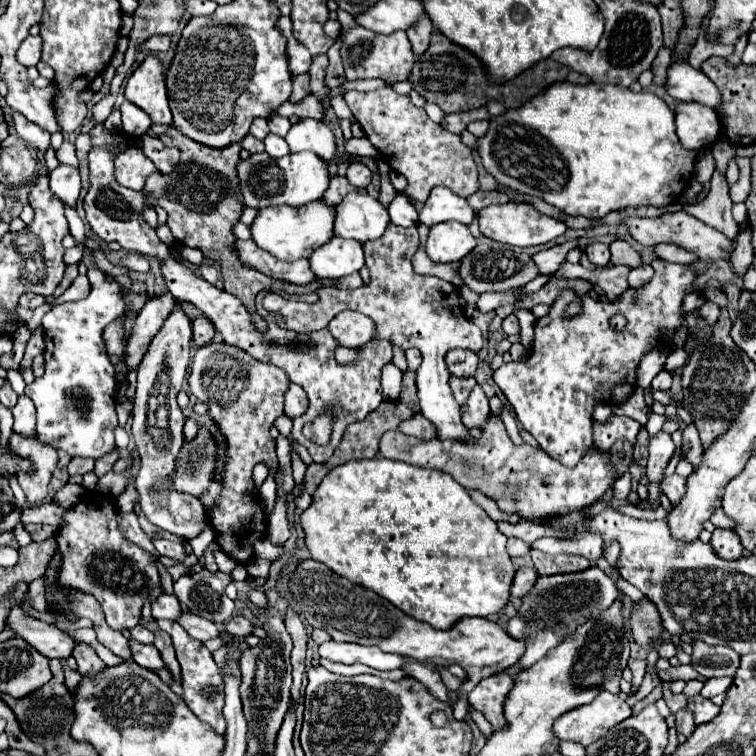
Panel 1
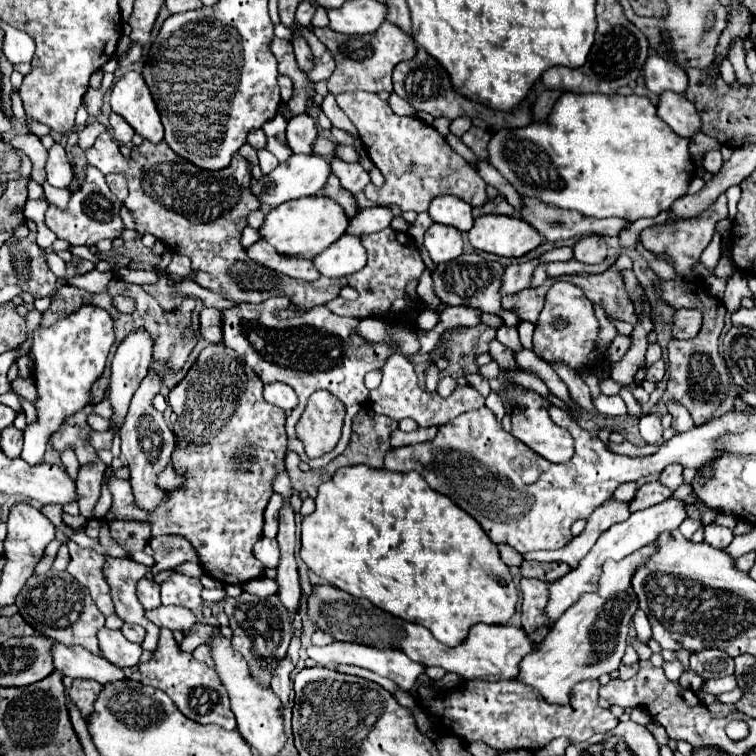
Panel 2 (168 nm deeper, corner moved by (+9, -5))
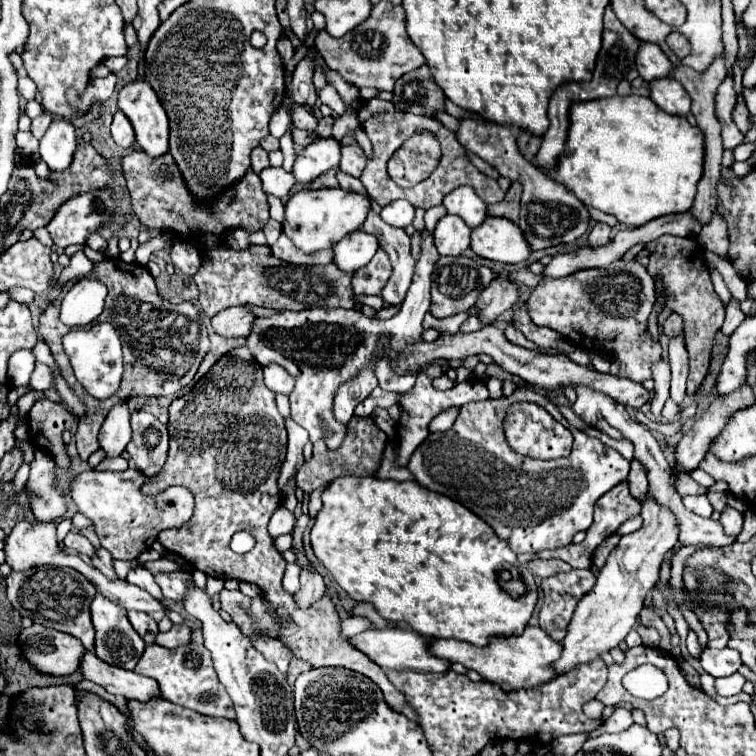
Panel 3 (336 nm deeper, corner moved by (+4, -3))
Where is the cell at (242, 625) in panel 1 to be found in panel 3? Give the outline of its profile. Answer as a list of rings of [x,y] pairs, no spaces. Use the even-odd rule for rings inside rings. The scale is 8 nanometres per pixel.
[[[186,624],[172,626],[170,632],[164,632],[164,634],[158,632],[158,636],[156,636],[156,644],[164,646],[164,648],[186,646],[186,644],[190,644],[190,640],[192,640],[192,630]]]

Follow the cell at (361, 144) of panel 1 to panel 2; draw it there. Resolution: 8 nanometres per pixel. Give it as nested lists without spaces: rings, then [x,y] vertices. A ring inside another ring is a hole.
[[[323,136],[315,138],[315,144],[313,144],[313,152],[321,154],[321,156],[327,156],[327,154],[331,154],[333,150],[335,150],[335,144],[333,144],[331,140],[327,140],[327,138],[323,138]]]

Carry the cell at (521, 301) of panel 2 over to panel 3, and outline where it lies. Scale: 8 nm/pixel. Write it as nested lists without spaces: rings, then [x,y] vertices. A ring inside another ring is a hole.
[[[616,260],[608,268],[594,268],[594,270],[578,270],[566,278],[542,278],[542,282],[534,288],[534,292],[528,298],[528,314],[536,326],[546,326],[556,330],[558,334],[570,338],[578,348],[584,348],[588,352],[600,350],[608,356],[616,356],[620,362],[620,376],[630,378],[634,382],[644,382],[652,378],[652,364],[654,360],[662,360],[662,346],[646,334],[648,328],[648,316],[652,312],[652,306],[656,302],[654,294],[654,280],[646,272],[640,262],[622,262]]]

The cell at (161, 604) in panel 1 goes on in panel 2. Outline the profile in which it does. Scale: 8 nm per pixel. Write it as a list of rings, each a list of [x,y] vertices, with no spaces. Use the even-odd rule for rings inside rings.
[[[141,578],[141,582],[137,582],[137,596],[143,608],[155,608],[161,606],[159,600],[159,584],[149,580],[149,578]]]

